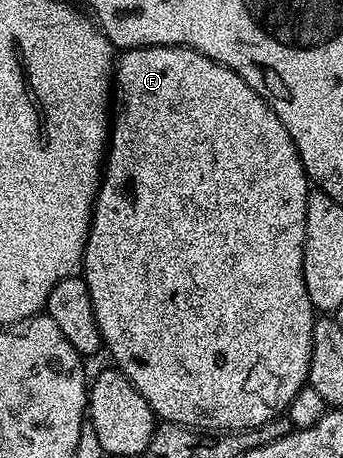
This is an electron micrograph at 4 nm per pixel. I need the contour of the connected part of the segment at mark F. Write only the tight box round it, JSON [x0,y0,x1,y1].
[83,44,315,430]

